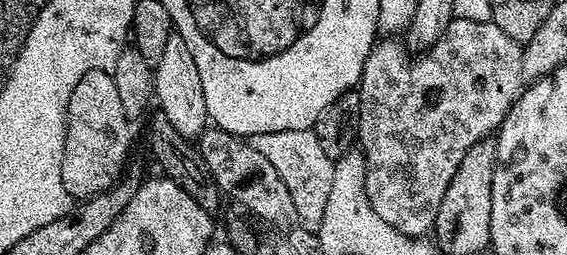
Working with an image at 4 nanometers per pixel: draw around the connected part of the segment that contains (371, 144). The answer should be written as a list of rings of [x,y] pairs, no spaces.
[[[455,17],[449,28],[446,29],[442,39],[431,50],[425,51],[421,55],[419,62],[402,62],[404,46],[398,40],[378,40],[374,47],[370,49],[368,60],[364,64],[362,80],[357,87],[360,96],[360,118],[357,145],[366,156],[366,195],[376,208],[376,214],[380,216],[386,224],[392,224],[396,232],[404,232],[410,238],[421,238],[429,235],[434,229],[434,221],[440,208],[440,200],[444,200],[444,192],[448,192],[448,184],[452,184],[452,176],[456,176],[456,168],[460,168],[460,160],[464,160],[464,152],[472,148],[482,138],[491,137],[498,127],[508,116],[512,104],[522,95],[524,89],[524,79],[522,77],[522,47],[523,43],[512,40],[512,36],[500,32],[496,24],[492,21],[477,22],[467,18]]]

